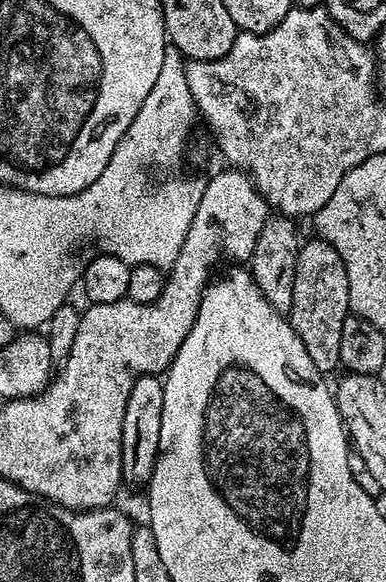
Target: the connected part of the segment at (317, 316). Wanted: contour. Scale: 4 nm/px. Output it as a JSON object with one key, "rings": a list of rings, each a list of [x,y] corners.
{"rings":[[[322,239],[314,240],[304,240],[297,255],[289,320],[301,343],[305,343],[305,351],[309,351],[313,367],[317,367],[319,373],[331,375],[334,369],[340,368],[341,327],[345,327],[345,319],[351,313],[349,275],[334,247]]]}

